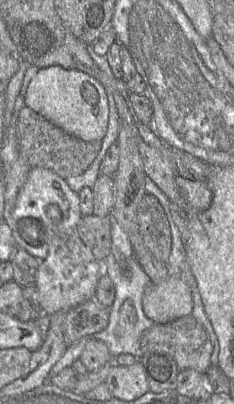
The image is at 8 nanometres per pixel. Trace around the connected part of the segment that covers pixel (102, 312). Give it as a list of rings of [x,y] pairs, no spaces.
[[[95,299],[68,310],[63,323],[67,348],[83,337],[102,331],[108,325],[109,318],[110,308],[102,307]]]

